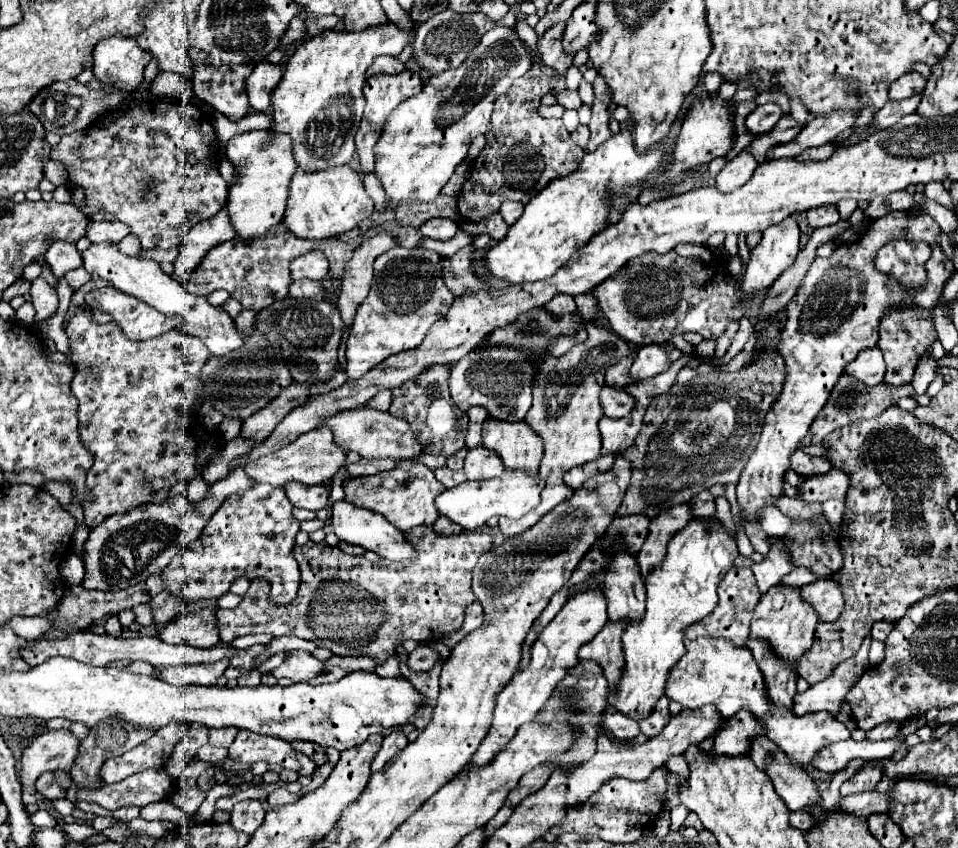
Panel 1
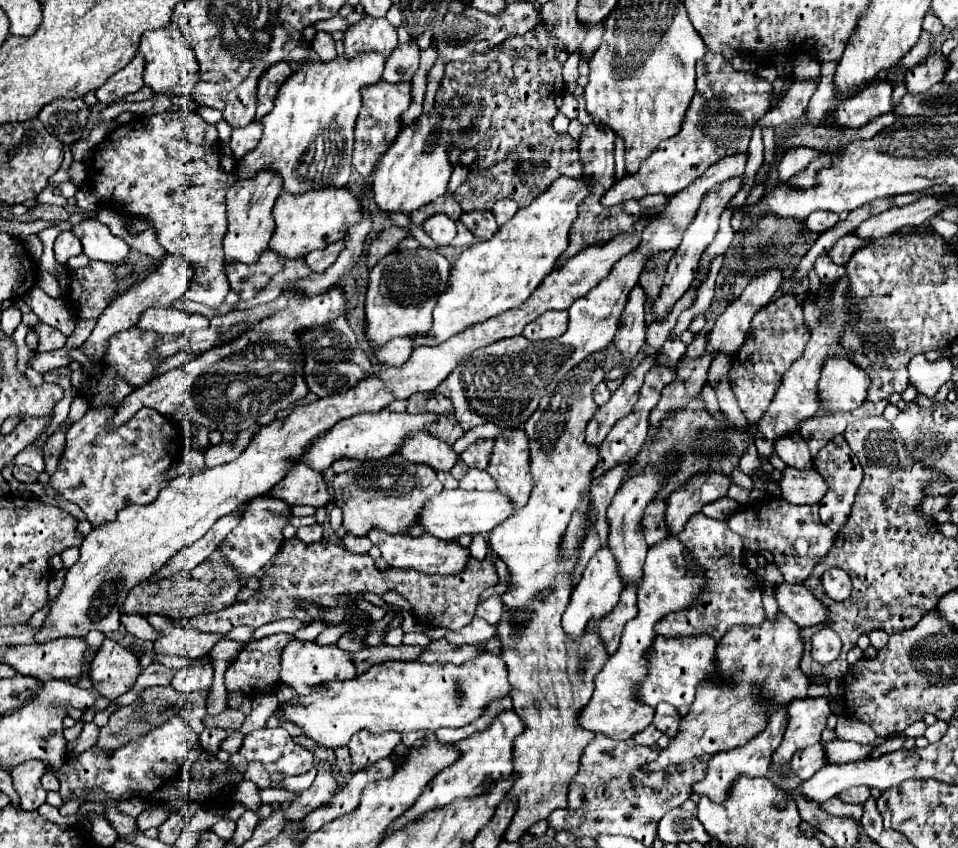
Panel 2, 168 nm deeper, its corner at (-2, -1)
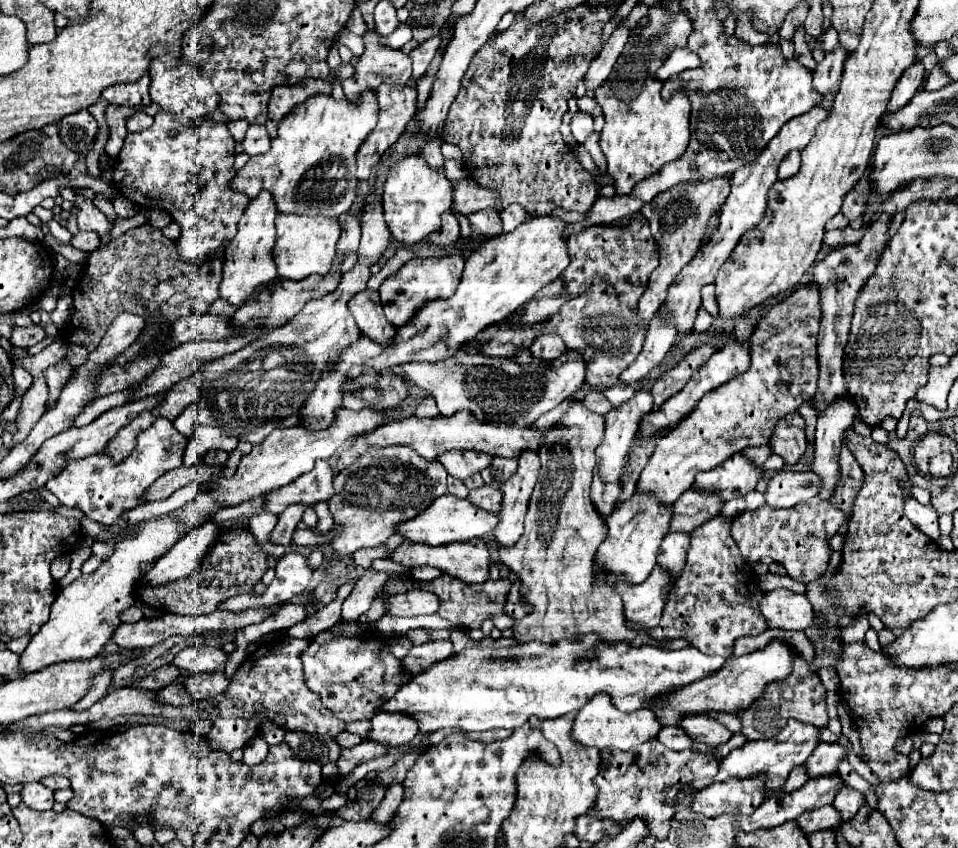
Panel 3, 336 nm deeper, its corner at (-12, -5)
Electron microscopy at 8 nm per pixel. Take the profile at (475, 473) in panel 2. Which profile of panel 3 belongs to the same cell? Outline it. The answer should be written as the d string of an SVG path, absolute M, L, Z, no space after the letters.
M483 486L483 488L477 488L477 490L471 490L467 500L491 514L499 514L501 510L501 492L495 490L495 488L489 488L489 486Z

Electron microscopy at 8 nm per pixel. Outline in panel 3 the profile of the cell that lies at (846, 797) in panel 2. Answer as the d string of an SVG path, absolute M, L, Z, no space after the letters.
M841 786L837 792L837 798L833 800L833 806L841 814L841 822L849 822L863 804L865 804L863 794L851 786Z

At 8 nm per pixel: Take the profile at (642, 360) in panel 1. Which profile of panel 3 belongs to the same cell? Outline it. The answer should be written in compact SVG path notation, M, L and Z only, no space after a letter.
M637 390L629 402L625 402L619 408L613 408L605 416L605 436L601 440L601 446L595 452L597 454L597 468L595 468L593 484L591 484L591 502L595 504L595 508L601 516L609 516L617 506L617 500L621 496L621 478L627 468L629 442L633 442L633 434L637 432L639 422L643 420L645 414L651 412L651 408L653 408L653 396L645 390Z

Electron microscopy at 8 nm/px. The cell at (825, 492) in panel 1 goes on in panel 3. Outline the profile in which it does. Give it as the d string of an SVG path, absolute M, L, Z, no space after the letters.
M779 470L769 478L763 492L765 504L773 508L791 508L817 496L817 474Z

